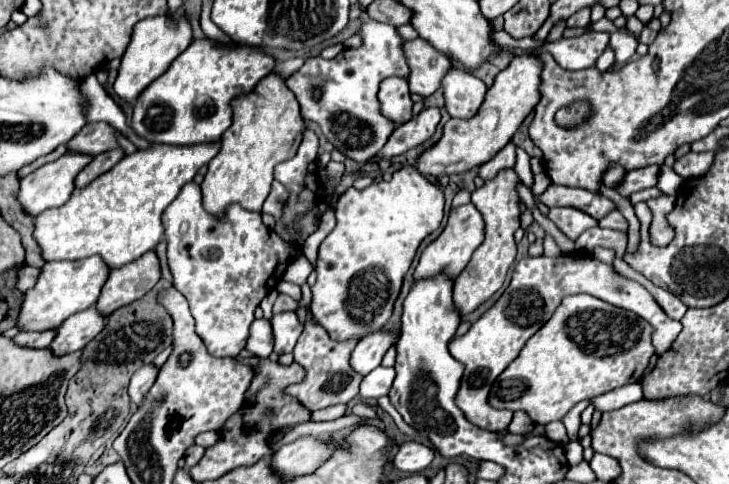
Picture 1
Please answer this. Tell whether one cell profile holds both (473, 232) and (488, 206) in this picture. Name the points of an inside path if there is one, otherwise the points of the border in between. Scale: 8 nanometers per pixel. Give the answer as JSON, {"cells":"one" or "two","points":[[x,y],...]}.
{"cells":"two","points":[[453,280],[466,268],[466,265],[472,258],[472,253],[476,251],[484,240],[484,220],[482,219],[482,214],[471,202]]}

